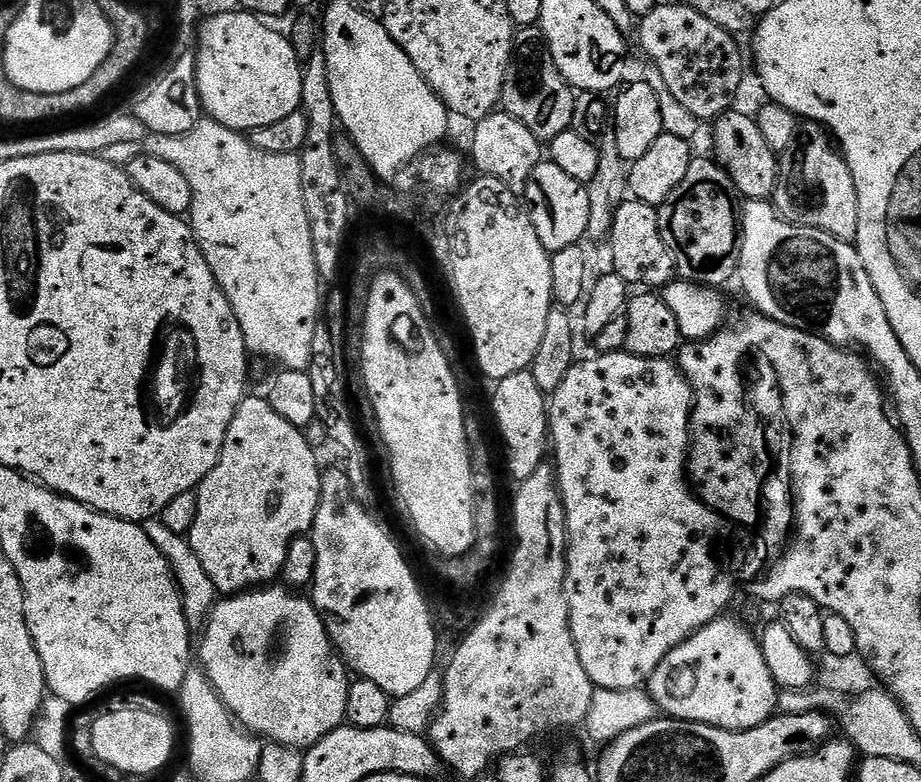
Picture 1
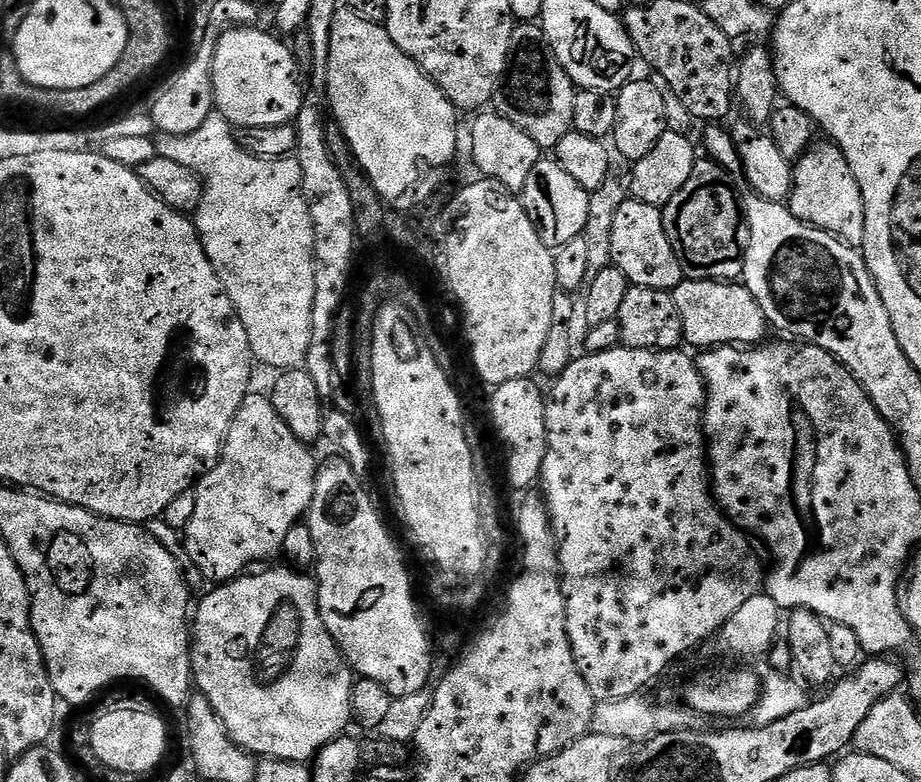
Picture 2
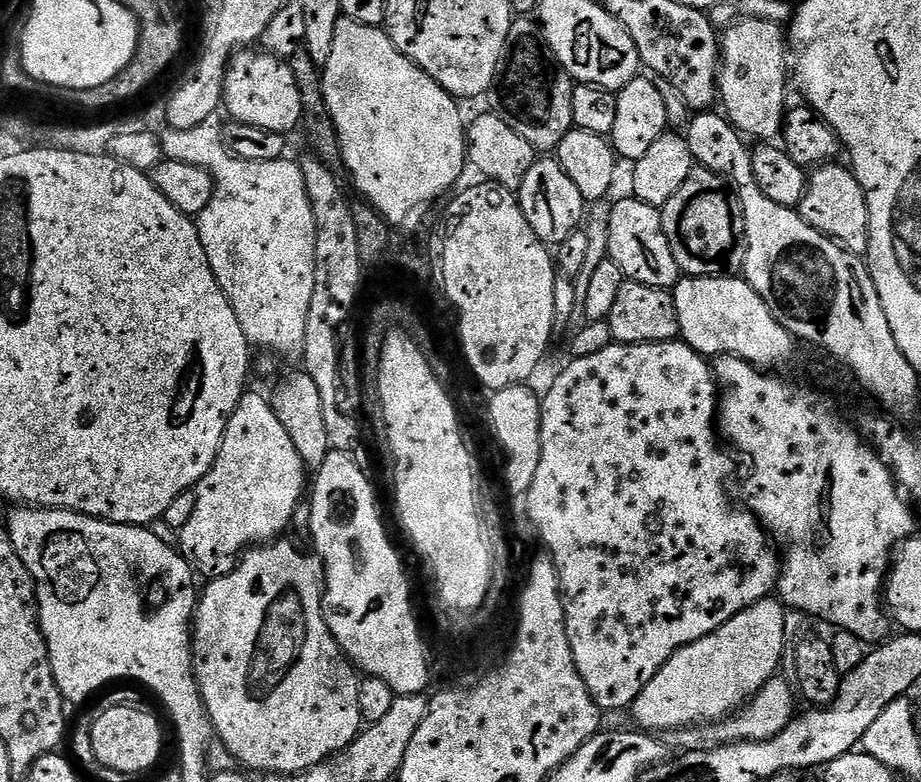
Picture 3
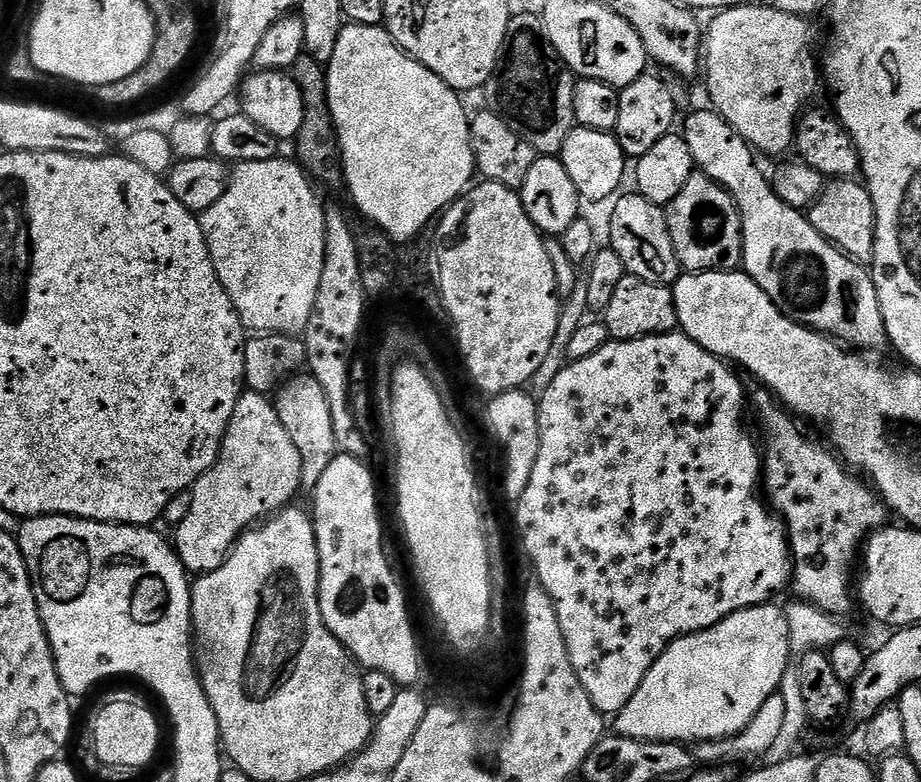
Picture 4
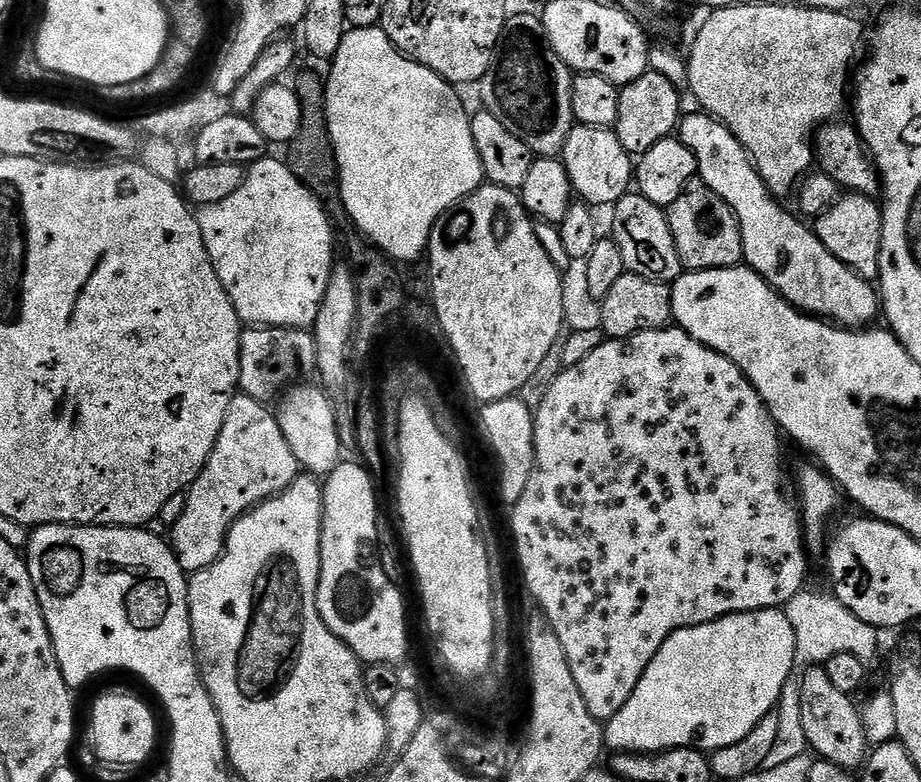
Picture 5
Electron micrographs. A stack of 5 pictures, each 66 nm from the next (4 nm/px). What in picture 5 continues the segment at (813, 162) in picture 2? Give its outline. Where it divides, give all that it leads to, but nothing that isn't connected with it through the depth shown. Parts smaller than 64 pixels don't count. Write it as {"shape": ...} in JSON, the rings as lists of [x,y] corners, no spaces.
{"shape":[[[844,194],[834,206],[830,206],[830,210],[815,217],[814,231],[822,246],[826,246],[838,262],[850,266],[850,270],[857,272],[863,280],[872,282],[880,274],[883,217],[883,207],[873,197]]]}

